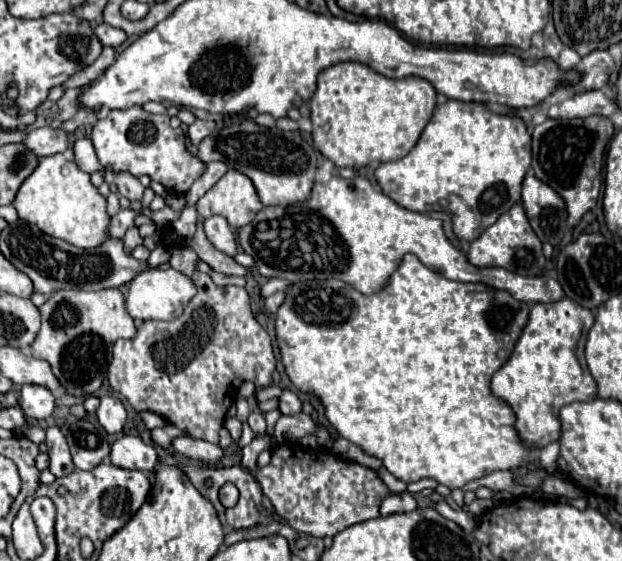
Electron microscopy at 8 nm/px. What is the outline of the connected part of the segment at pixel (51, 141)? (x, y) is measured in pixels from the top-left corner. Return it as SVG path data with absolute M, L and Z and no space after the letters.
M40 127L40 129L34 129L26 135L24 145L28 149L34 149L34 153L38 153L40 157L56 155L68 147L68 133L64 129Z

